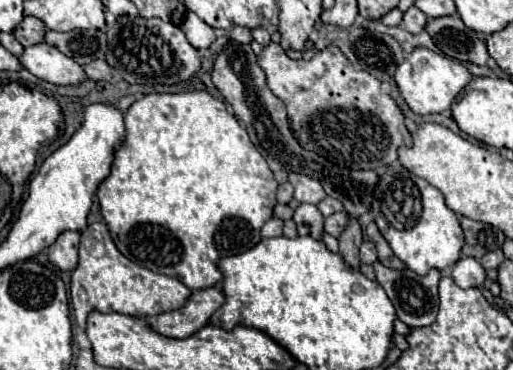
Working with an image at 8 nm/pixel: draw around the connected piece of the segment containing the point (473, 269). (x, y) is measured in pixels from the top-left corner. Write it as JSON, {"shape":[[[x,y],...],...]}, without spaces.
{"shape":[[[460,257],[452,267],[452,279],[458,287],[482,287],[486,279],[486,271],[478,259]]]}

